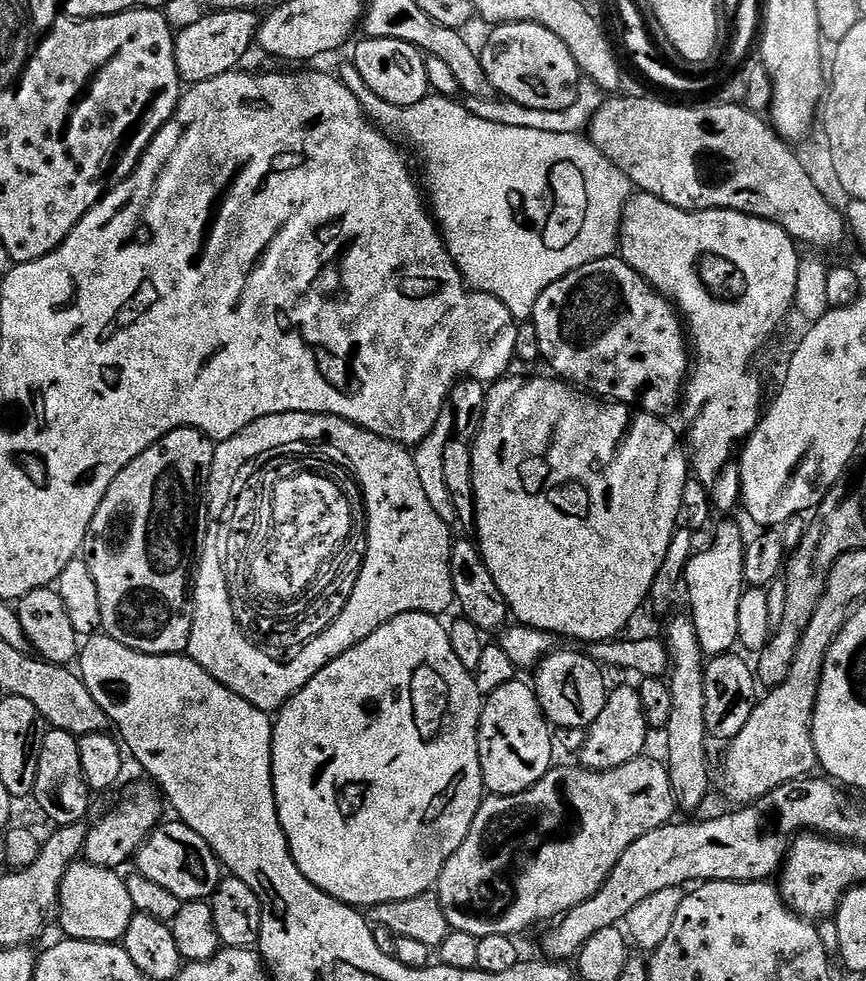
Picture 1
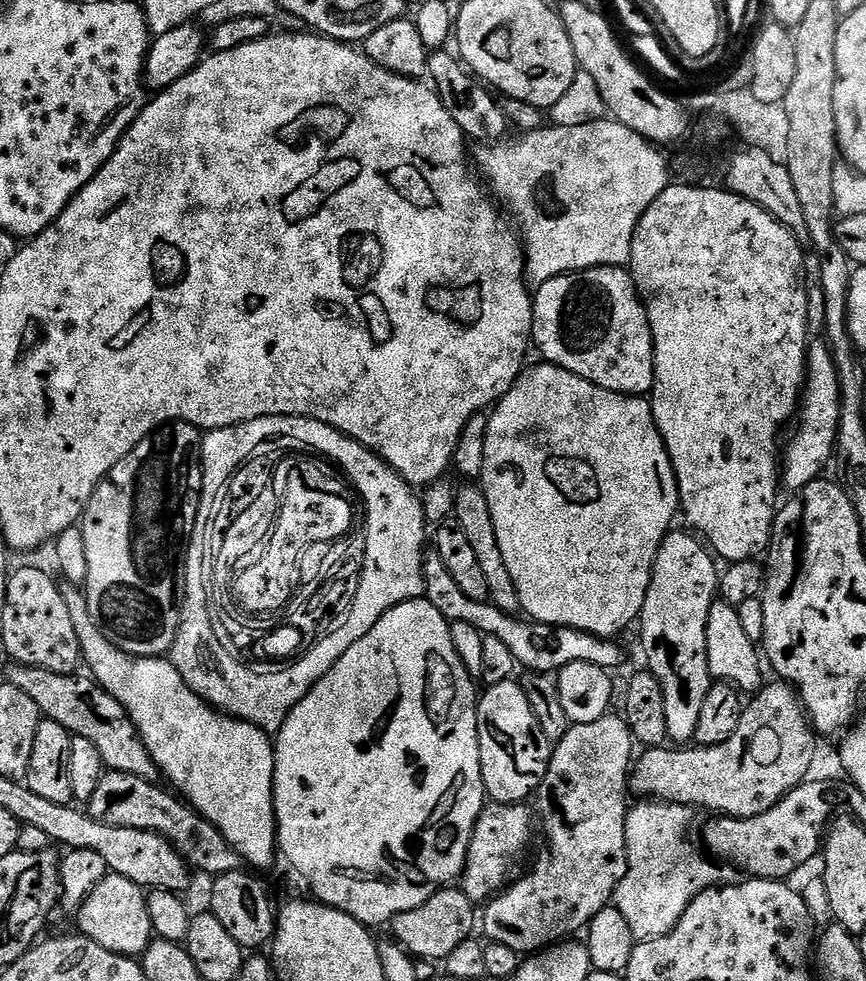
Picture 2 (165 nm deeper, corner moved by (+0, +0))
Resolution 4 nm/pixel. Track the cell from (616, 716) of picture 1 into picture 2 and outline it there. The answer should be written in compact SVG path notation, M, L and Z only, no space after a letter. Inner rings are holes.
M609 714L598 718L594 722L586 722L585 724L572 724L568 733L558 741L555 741L552 749L552 757L550 758L550 766L544 775L544 782L540 785L535 793L534 803L535 811L538 813L538 824L544 827L544 836L548 839L548 852L544 852L536 860L532 872L528 872L524 877L513 879L499 894L487 901L486 907L482 912L482 932L488 935L487 939L494 944L502 946L510 946L510 950L521 954L535 954L543 949L552 947L567 941L576 931L587 929L588 924L594 918L594 914L598 914L603 908L609 907L613 903L614 897L617 895L622 878L628 872L628 847L626 846L626 818L630 809L630 769L634 764L634 752L632 756L632 748L634 749L634 741L632 732L628 728L628 721L620 714Z

